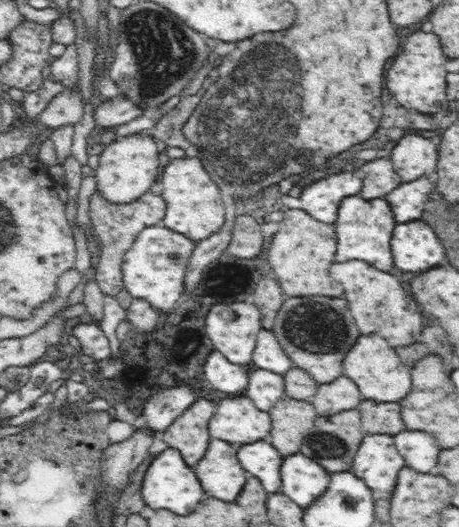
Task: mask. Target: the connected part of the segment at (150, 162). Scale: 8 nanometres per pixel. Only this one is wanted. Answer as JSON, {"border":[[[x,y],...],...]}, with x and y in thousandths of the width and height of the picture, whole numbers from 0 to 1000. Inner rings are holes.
{"border":[[[303,250],[277,260],[242,266],[231,275],[209,275],[216,287],[216,315],[207,321],[211,364],[246,389],[277,389],[320,368],[346,332],[344,268],[325,250]]]}

